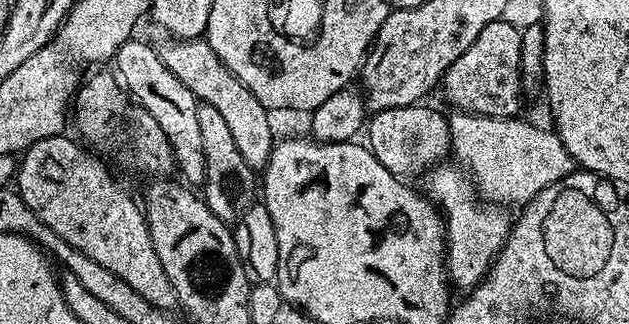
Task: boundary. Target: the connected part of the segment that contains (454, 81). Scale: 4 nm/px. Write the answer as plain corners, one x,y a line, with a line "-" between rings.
501,18
490,22
490,26
474,38
470,50
466,50
450,70
446,70
442,81
444,96
453,104
453,109
482,116
516,118
521,115
520,35
519,27
515,28
508,18

